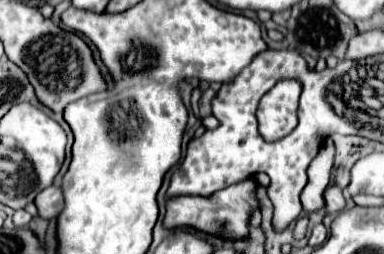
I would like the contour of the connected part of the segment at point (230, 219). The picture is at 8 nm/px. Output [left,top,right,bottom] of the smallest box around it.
[166,178,258,238]

